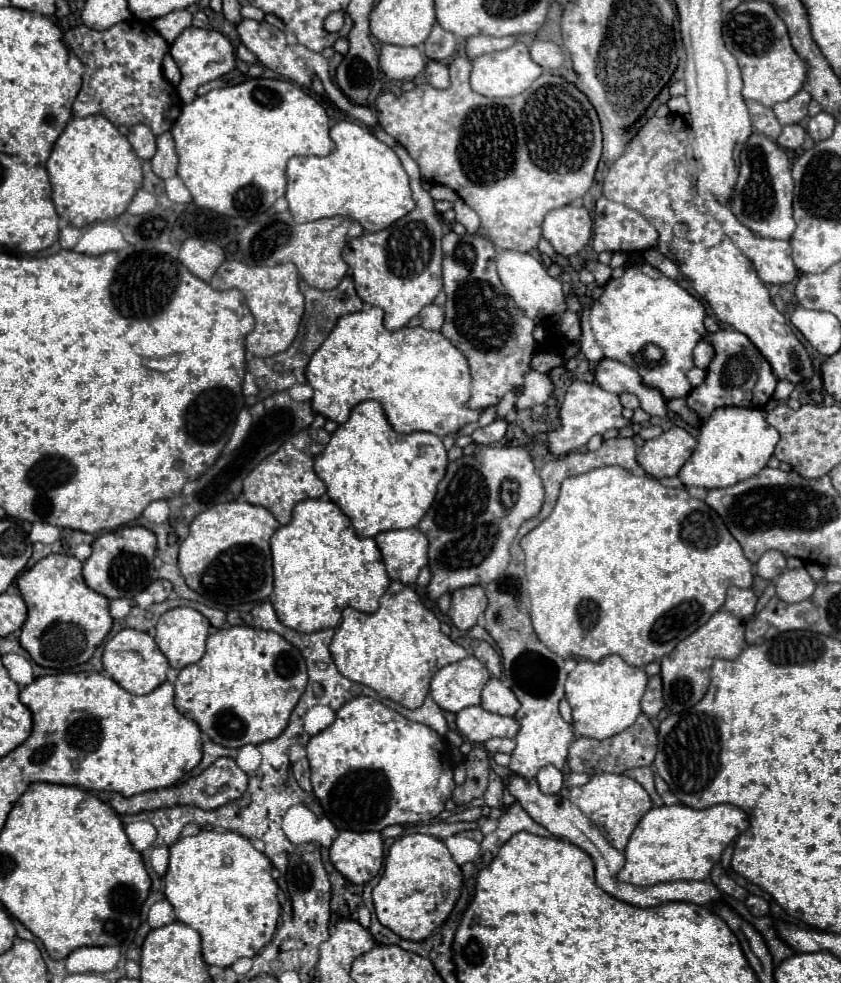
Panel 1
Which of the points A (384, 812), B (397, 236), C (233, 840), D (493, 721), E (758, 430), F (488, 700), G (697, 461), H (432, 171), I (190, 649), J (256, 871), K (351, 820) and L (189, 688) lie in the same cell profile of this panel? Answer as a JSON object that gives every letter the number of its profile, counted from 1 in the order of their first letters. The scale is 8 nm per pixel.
{"A":1,"B":2,"C":3,"D":4,"E":5,"F":6,"G":5,"H":7,"I":8,"J":3,"K":1,"L":9}

